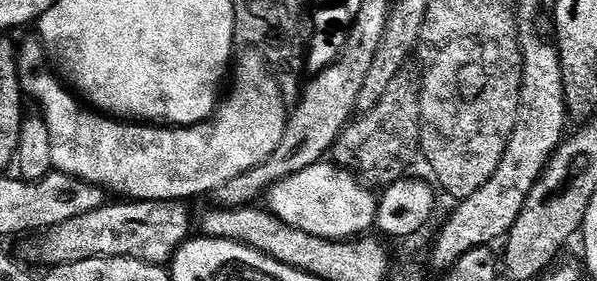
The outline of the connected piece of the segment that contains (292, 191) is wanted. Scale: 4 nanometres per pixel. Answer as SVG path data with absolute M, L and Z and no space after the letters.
M323 161L311 167L305 167L304 170L297 171L295 175L290 175L286 179L279 179L266 192L264 203L271 214L289 226L298 227L302 231L330 240L353 240L355 237L369 232L371 230L369 229L370 226L372 228L375 226L379 211L379 200L375 193L373 195L357 177L359 178L353 170L347 169L345 166Z

